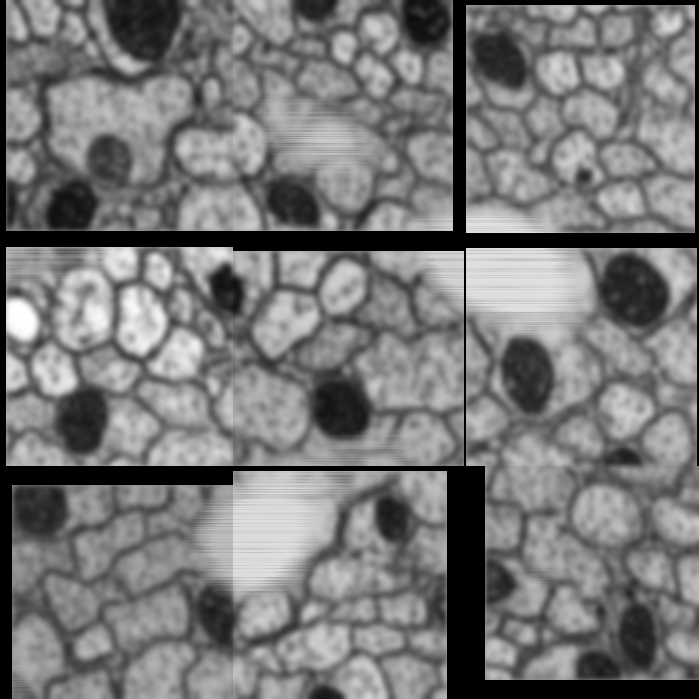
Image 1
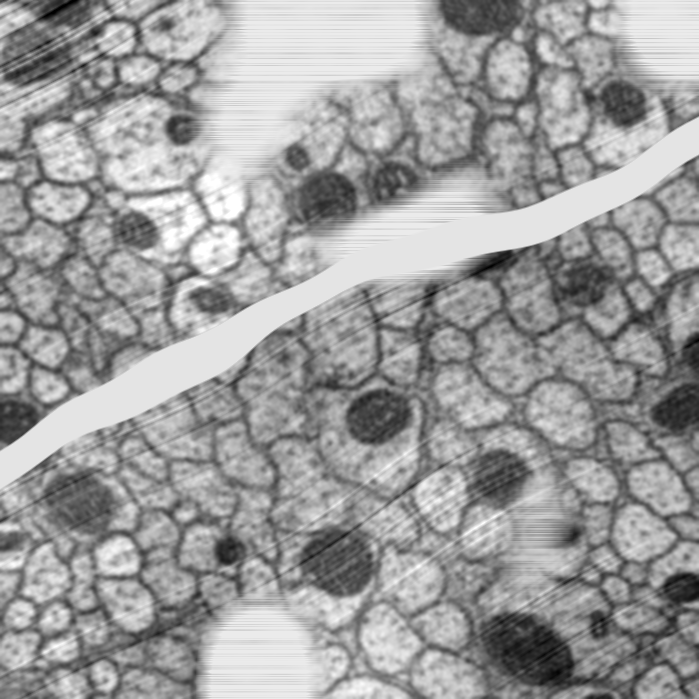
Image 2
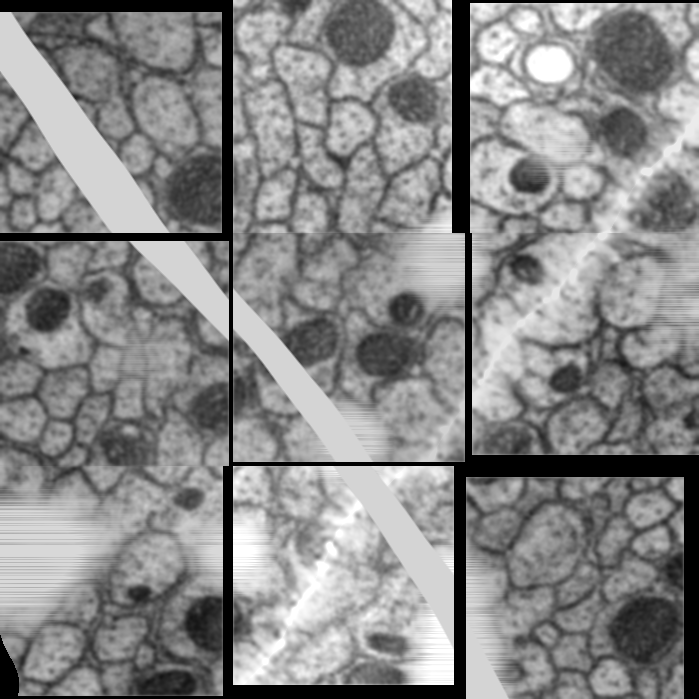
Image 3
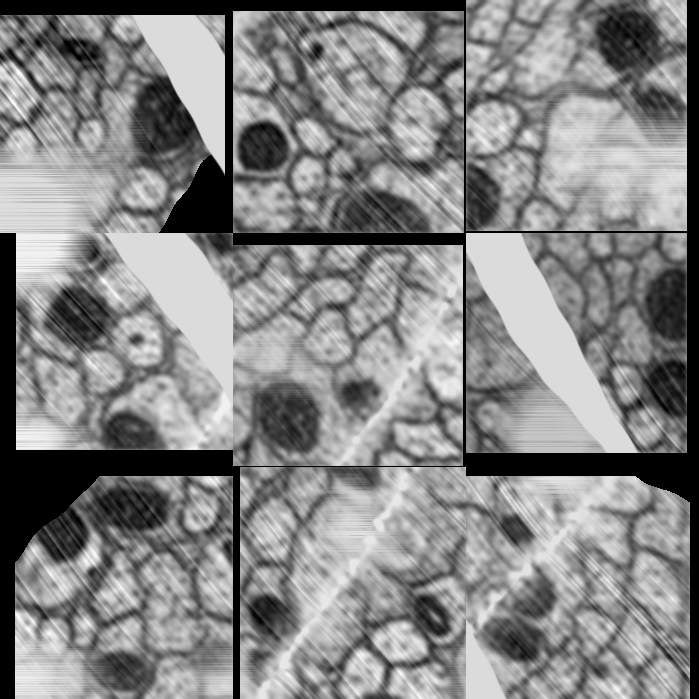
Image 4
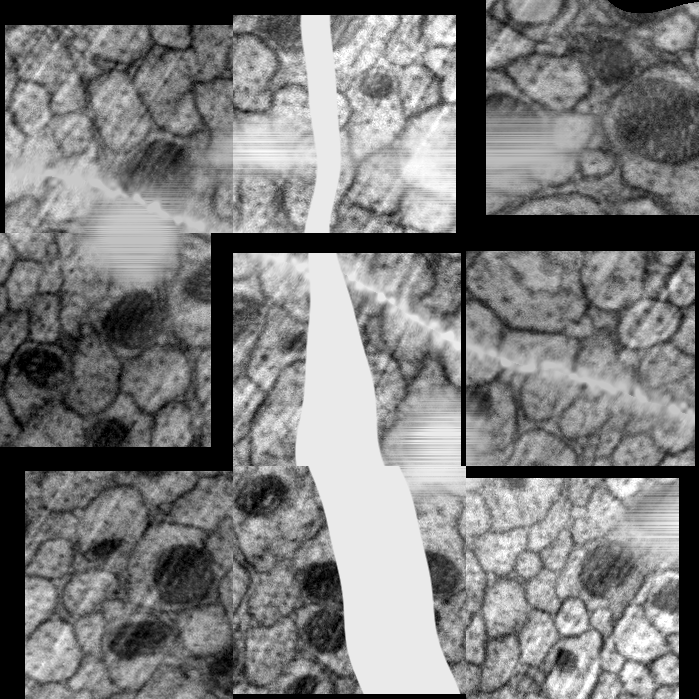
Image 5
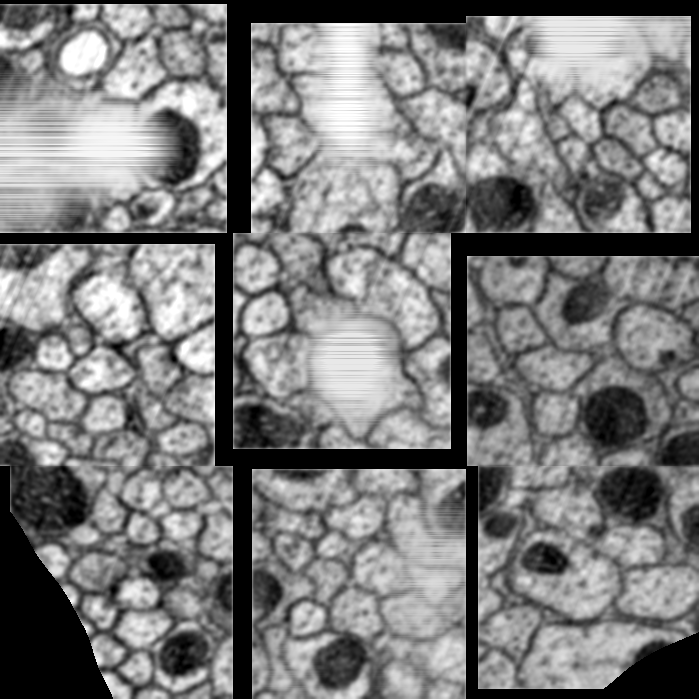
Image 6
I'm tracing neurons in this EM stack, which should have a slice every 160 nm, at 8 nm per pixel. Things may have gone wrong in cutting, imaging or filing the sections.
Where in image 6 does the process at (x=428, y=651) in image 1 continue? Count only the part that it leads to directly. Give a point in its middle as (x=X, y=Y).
(x=612, y=156)

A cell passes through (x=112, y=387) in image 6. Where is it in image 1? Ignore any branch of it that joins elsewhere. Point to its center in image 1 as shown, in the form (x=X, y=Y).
(x=247, y=138)

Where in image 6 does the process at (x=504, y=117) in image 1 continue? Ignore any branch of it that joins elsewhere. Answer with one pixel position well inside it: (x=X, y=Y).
(x=296, y=552)

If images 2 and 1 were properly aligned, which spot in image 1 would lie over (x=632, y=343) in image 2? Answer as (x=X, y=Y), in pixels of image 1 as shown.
(x=558, y=604)

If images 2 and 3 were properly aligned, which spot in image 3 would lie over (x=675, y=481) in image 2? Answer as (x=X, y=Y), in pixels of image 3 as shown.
(x=35, y=647)

